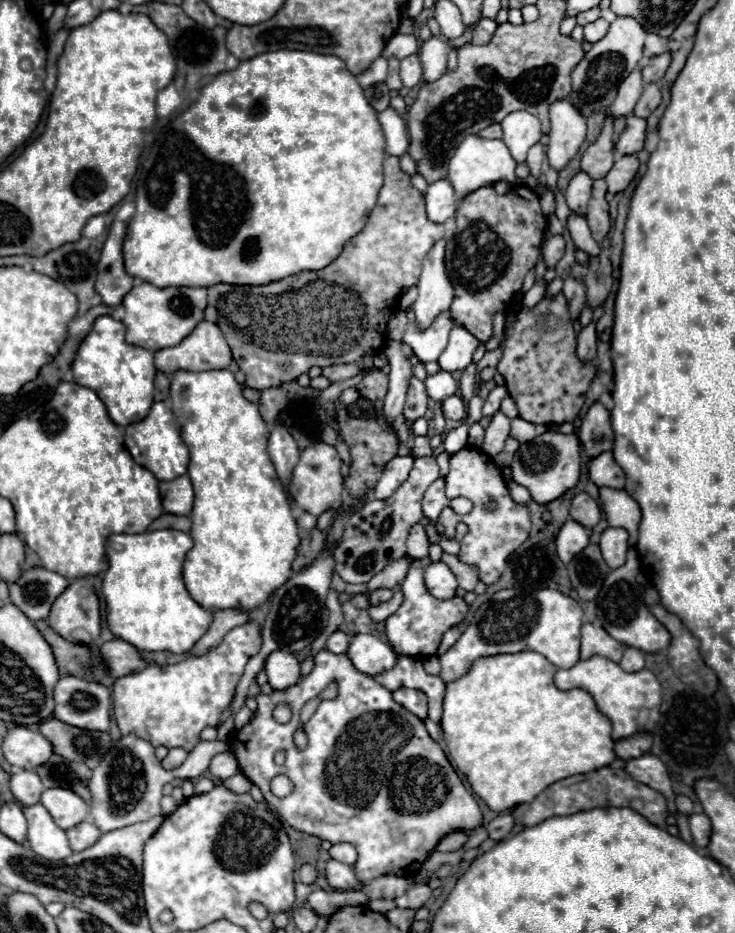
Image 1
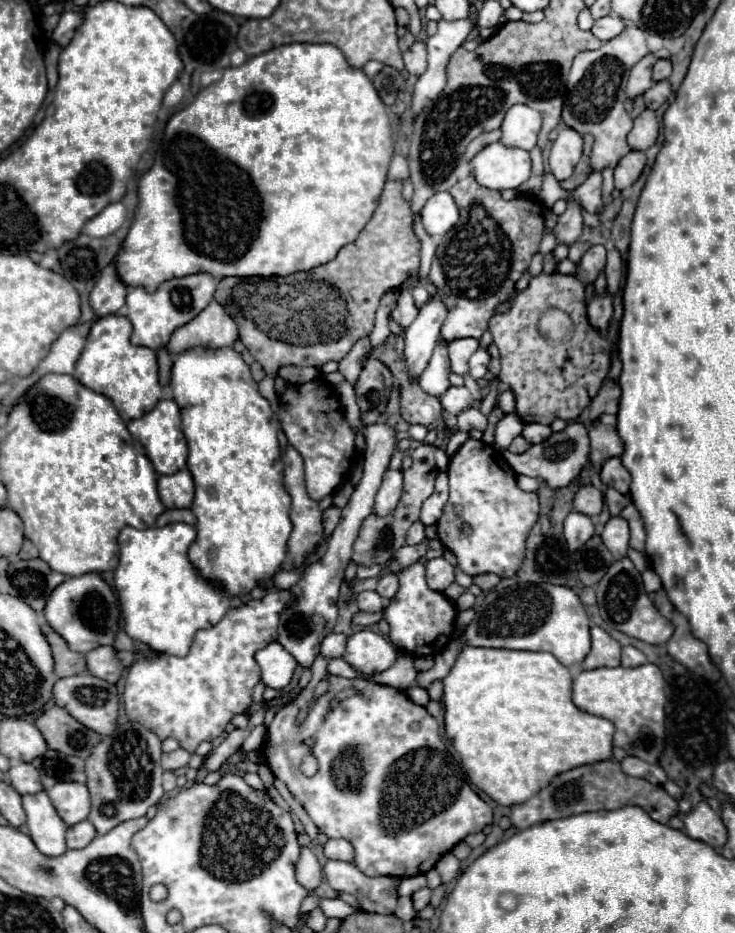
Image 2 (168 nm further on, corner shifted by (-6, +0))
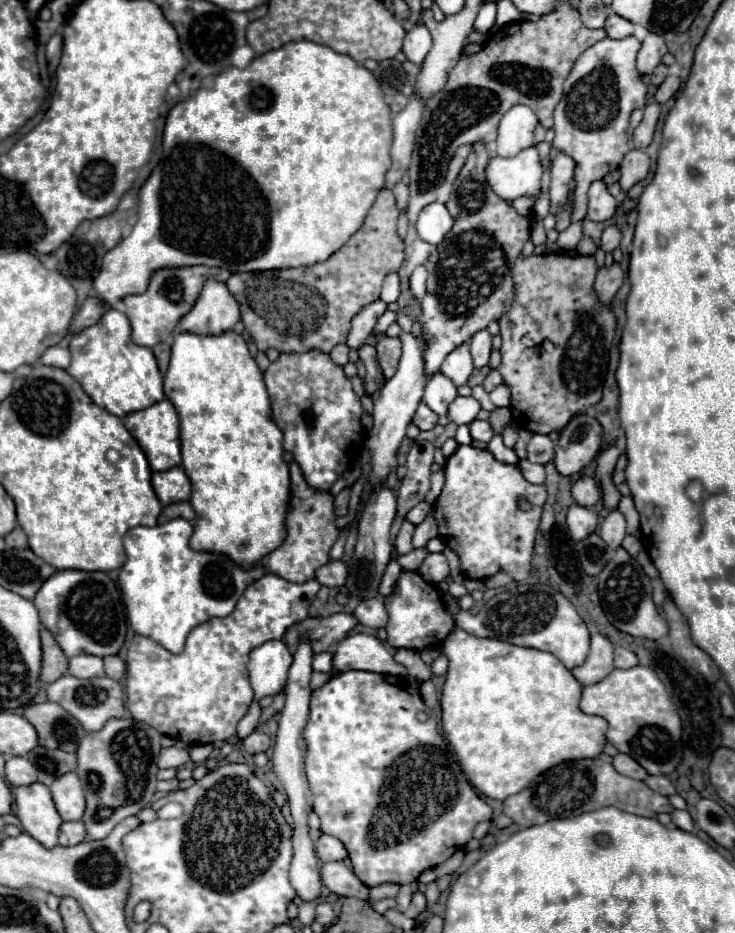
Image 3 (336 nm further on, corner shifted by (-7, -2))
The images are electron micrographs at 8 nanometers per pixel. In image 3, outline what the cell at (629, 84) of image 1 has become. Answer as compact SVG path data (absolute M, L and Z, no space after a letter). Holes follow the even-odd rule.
M649 33L641 45L641 51L637 55L637 71L643 73L653 73L653 69L661 63L661 57L667 53L667 45L663 35Z

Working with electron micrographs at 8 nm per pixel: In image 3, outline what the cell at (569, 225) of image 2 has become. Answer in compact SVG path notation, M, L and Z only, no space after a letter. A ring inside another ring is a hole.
M605 37L581 53L565 81L563 103L555 107L553 147L575 161L577 189L571 221L585 217L589 185L617 169L629 151L629 117L635 109L645 107L647 97L647 85L641 81L641 75L635 69L639 49L641 43L635 37L625 37L621 41Z

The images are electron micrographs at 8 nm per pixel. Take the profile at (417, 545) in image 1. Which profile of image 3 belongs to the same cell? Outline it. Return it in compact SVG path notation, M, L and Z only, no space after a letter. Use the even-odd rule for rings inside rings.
M403 521L401 529L399 529L399 535L397 535L397 539L395 539L395 551L397 551L399 555L405 555L405 553L413 551L413 545L411 545L413 531L415 531L415 525L411 525L409 521Z

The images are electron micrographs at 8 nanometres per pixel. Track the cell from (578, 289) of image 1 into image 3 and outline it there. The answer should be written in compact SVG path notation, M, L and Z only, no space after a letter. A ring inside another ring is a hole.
M611 225L611 227L609 227L609 229L603 233L599 247L603 247L605 251L613 251L613 249L617 247L617 241L619 241L619 237L621 237L619 229L617 229L615 225Z

